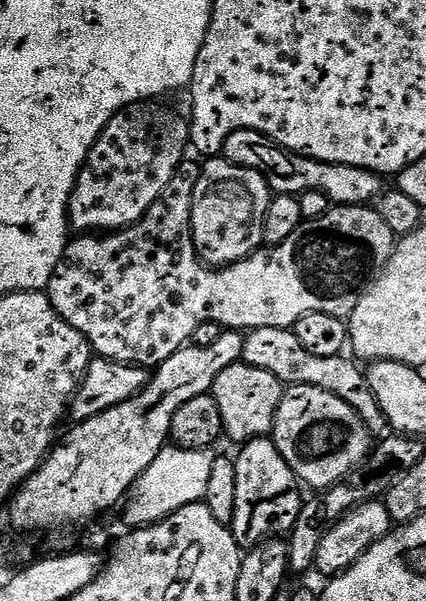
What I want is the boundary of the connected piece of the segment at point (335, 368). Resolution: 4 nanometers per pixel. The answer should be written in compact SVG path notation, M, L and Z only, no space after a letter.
M286 327L277 329L257 329L246 332L243 340L242 362L253 365L257 369L269 369L278 379L282 379L284 384L294 385L304 383L325 389L341 401L345 401L365 421L365 425L372 433L379 433L384 430L385 420L383 410L375 404L373 393L369 389L367 380L362 370L358 371L354 367L356 364L350 358L338 355L337 357L313 357L297 341L294 330Z

